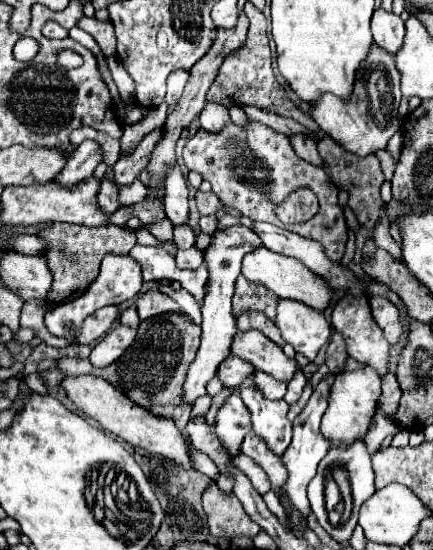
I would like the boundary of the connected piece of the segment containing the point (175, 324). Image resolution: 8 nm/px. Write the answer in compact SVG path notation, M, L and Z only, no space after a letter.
M162 314L152 320L144 320L138 326L138 336L136 336L134 344L114 364L110 364L106 368L96 368L96 366L92 366L90 360L62 358L62 360L58 360L58 368L66 376L78 376L78 374L100 376L100 378L108 380L112 386L120 388L130 400L134 400L142 408L146 408L154 414L174 418L176 426L180 430L184 430L184 426L190 418L192 406L184 404L182 386L186 380L188 364L192 364L192 360L196 358L198 344L200 344L200 326L196 326L176 314Z

